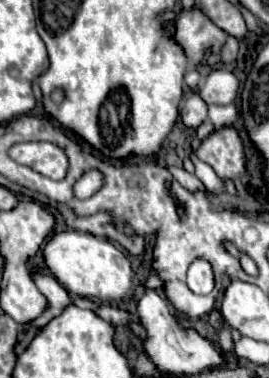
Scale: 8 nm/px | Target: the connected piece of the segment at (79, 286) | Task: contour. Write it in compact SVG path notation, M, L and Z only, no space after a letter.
M63 231L55 233L49 239L43 255L47 267L71 295L95 299L95 295L103 293L123 293L125 285L133 285L133 271L129 259L109 239L101 239L81 231Z

